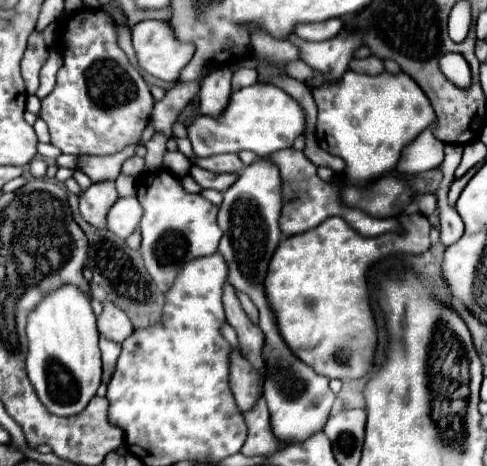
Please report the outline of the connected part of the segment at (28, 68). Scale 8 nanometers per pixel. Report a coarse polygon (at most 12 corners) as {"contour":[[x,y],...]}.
{"contour":[[40,31],[28,37],[22,59],[22,77],[28,95],[40,85],[40,69],[48,47]]}

